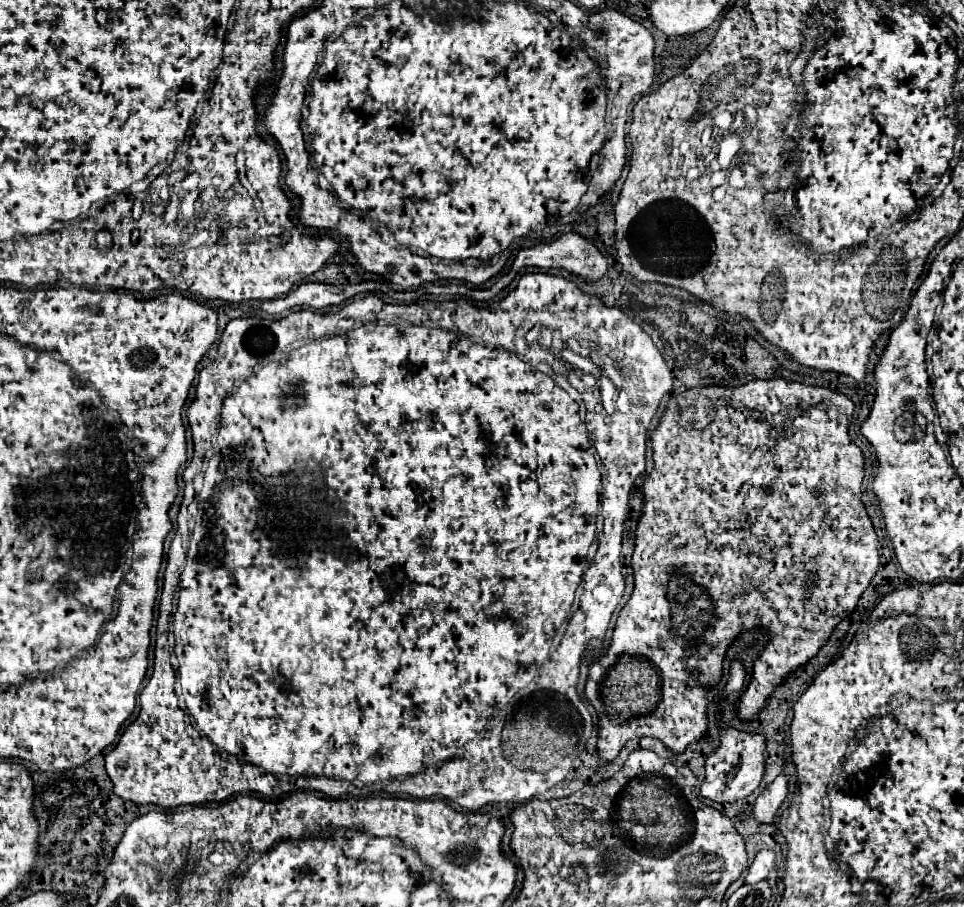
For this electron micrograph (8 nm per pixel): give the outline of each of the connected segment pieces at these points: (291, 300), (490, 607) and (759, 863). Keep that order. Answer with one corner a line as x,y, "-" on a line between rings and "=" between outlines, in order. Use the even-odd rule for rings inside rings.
304,282
296,290
288,292
282,298
266,300
262,304
262,310
268,314
280,314
284,310
290,310
294,306
310,306
314,310
322,310
330,304
340,304
350,296
338,294
338,288
334,284
322,284
322,282
=
546,272
522,274
514,292
508,292
502,300
492,302
488,306
474,306
472,302
468,302
464,298
456,298
454,302
448,302
442,310
442,316
444,316
442,326
448,328
443,330
437,325
428,326
427,323
408,326
408,328
384,326
384,324
394,324
394,320
386,320
386,318
378,316
382,306
384,306
384,302
378,296
366,296
366,298
352,300
342,310
330,312
330,314
316,314
310,310
300,310
300,312
292,312
280,320
264,320
264,318
256,317
230,320
222,332
222,338
220,338
220,344
218,344
214,358
200,370
200,378
198,378
198,386
196,386
196,398
188,408
188,424
192,430
194,454
192,454
188,468
182,474
182,478
186,482
186,490
184,490
184,500
182,500
182,506
178,512
178,530
176,530
176,536
172,538
170,552
168,552
168,566
164,572
157,620
156,648
154,648
154,672
152,672
148,686
140,694
138,718
122,732
122,736
120,736
118,744
112,748
112,752
106,754
106,772
114,784
116,796
120,796
124,800
132,800
136,804
156,804
164,810
184,806
184,804
194,806
194,804
204,804
204,802
214,802
214,800
220,802
220,800
232,798
234,794
240,794
240,792
258,792
262,796
274,798
274,796
280,796
288,790
294,790
294,786
292,786
294,782
286,784
274,776
274,774
288,774
288,776
328,776
328,778
340,778
340,780
348,780
348,782
372,784
372,793
386,792
392,796
408,794
408,796
420,798
420,800
430,798
430,796
440,796
440,798
446,798
454,806
460,806
468,812
476,812
484,804
526,802
534,796
544,794
546,790
550,790
552,786
560,784
566,778
566,774
572,768
572,762
586,748
586,742
590,740
594,726
592,726
590,710
586,708
586,702
580,698
580,694
576,690
578,676
580,676
580,664
582,664
582,656
584,656
588,644
592,640
598,640
598,642
604,640
612,612
616,610
618,602
622,600
624,576
620,572
622,570
620,542
622,542
624,518
628,512
628,496
630,496
634,480
638,478
638,474
642,474
645,470
648,432
651,431
650,426
654,416
656,416
656,410
660,406
660,400
666,394
672,394
672,372
668,370
668,366
666,366
660,350
654,346
652,338
636,322
632,322
622,310
618,310
614,306
606,306
598,296
584,294
572,280
568,280
564,276
556,276
556,274
546,274
-
536,324
542,326
542,344
541,342
529,344
526,342
526,334
-
552,330
560,330
568,348
572,348
576,354
580,354
580,356
588,358
590,362
594,362
596,366
600,366
600,376
596,376
598,388
612,388
614,392
581,391
583,377
589,374
578,374
577,389
571,386
566,374
570,374
574,368
554,348
552,336
550,336
-
549,364
552,364
554,368
562,368
560,372
564,372
564,374
555,376
-
182,592
190,598
182,600
182,604
178,604
178,594
182,596
=
766,848
766,850
760,850
758,856
754,858
752,866
748,868
748,874
746,874
744,882
746,882
746,884
756,884
756,882
768,878
770,870
774,868
774,862
776,862
774,850
768,850
768,848

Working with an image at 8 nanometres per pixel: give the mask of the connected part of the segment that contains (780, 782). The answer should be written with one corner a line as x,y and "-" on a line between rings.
780,774
772,784
768,784
764,788
764,792
758,796
756,804
754,804
754,816
764,822
770,824
774,822
774,816
780,808
780,804
786,800
788,796
788,776

